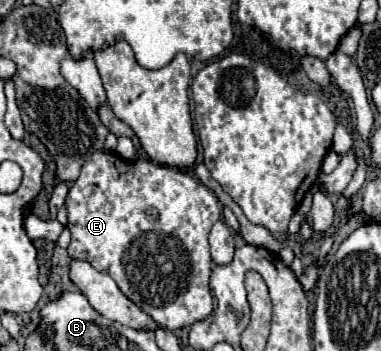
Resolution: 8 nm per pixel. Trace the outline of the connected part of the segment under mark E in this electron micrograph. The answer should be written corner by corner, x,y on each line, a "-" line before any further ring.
95,151
83,163
83,169
81,169
79,179
71,185
69,195
65,199
65,207
67,207
67,217
69,217
67,229
71,231
71,243
67,247
71,259
89,261
97,271
103,271
103,273
111,275
115,279
117,287
125,293
125,297
131,299
137,307
141,307
149,317
153,317
159,327
165,327
169,331
175,331
175,329
181,329
185,325
193,325
199,319
205,319
213,311
213,299
211,299
211,291
209,291
209,275
211,275
213,261
211,261
211,255
209,255
207,233
209,233
209,227
221,217
221,205
219,205
219,199
215,197
215,193
211,189
207,189
197,177
187,175
185,171
181,171
177,167
167,167
167,165
159,165
159,163
155,165
153,161
141,161
141,159
131,163
131,161
121,159
117,153
111,153
111,151

